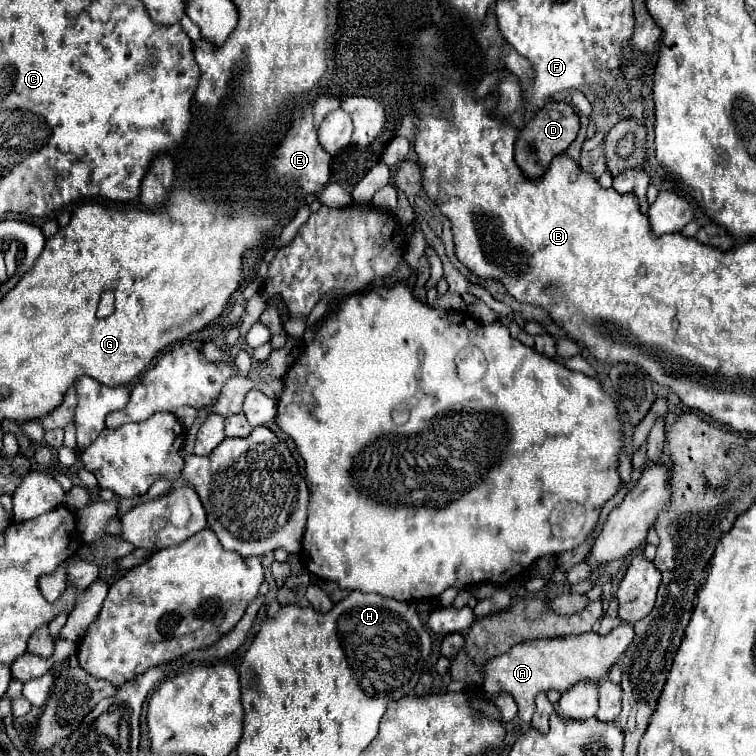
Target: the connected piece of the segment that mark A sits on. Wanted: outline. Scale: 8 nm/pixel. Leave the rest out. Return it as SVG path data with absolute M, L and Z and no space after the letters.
M620 624L606 636L596 632L566 636L566 638L538 638L514 646L510 652L492 658L486 664L484 680L484 700L492 702L498 694L510 694L518 704L518 716L530 722L534 714L534 700L540 692L556 690L566 692L578 682L600 682L608 676L610 668L620 660L634 638L634 628L630 624Z

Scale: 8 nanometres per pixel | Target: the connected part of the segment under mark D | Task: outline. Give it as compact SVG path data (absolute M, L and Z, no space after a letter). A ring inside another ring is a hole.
M548 102L548 106L544 106L544 110L538 110L536 116L526 124L526 128L520 132L518 140L516 140L516 164L518 168L528 176L528 178L542 178L550 166L550 162L564 154L568 150L568 146L576 140L580 122L578 116L574 114L572 106L564 104L564 102Z

